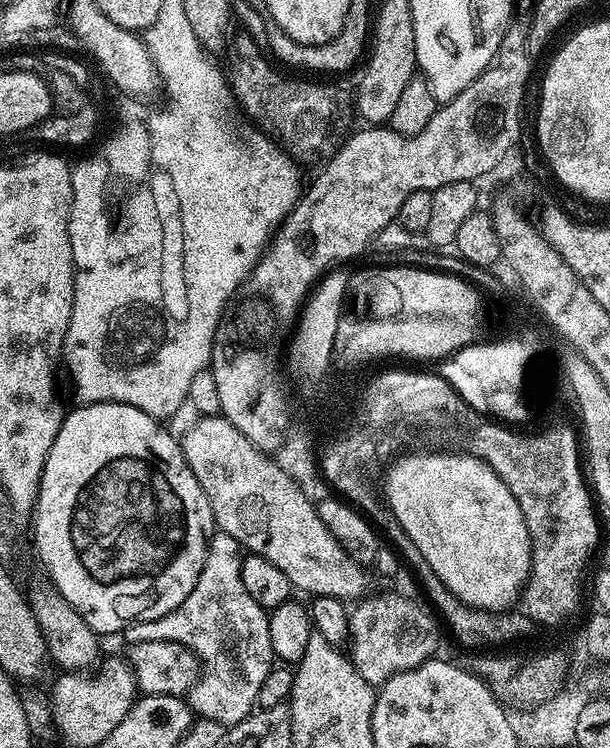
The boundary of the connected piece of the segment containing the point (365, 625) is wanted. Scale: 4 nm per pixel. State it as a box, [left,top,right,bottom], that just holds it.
[349,592,437,688]

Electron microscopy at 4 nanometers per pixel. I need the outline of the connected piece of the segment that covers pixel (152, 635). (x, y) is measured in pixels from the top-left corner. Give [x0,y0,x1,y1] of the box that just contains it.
[126,531,274,726]

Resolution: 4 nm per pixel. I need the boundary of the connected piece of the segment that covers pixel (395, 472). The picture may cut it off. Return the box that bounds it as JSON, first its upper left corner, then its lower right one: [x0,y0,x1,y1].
[384,455,532,612]

